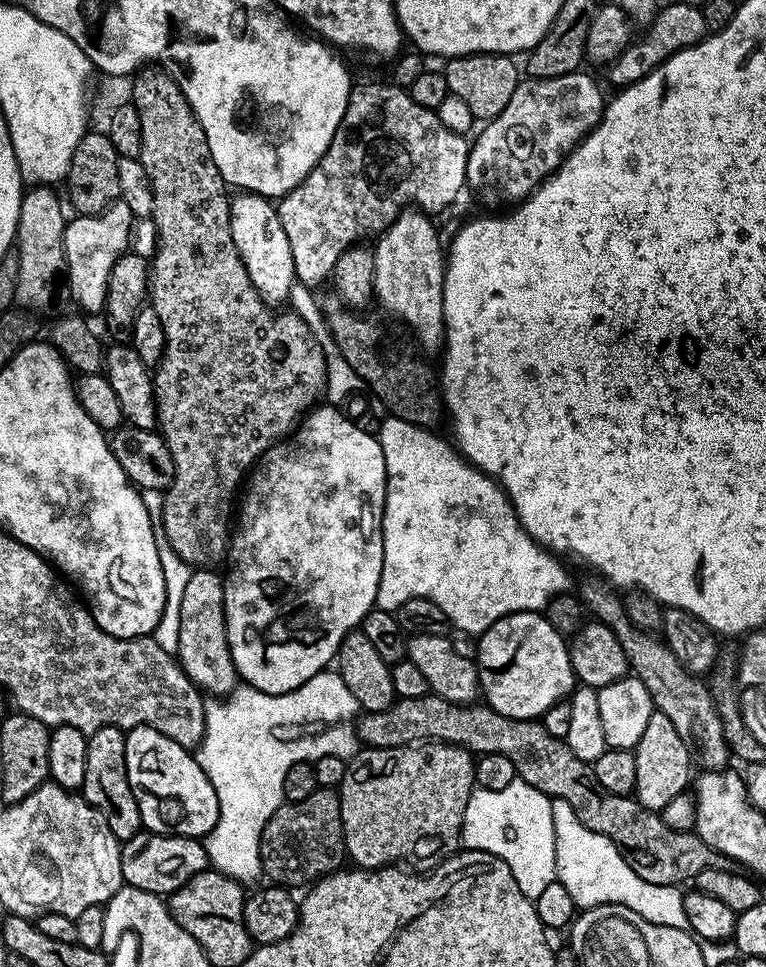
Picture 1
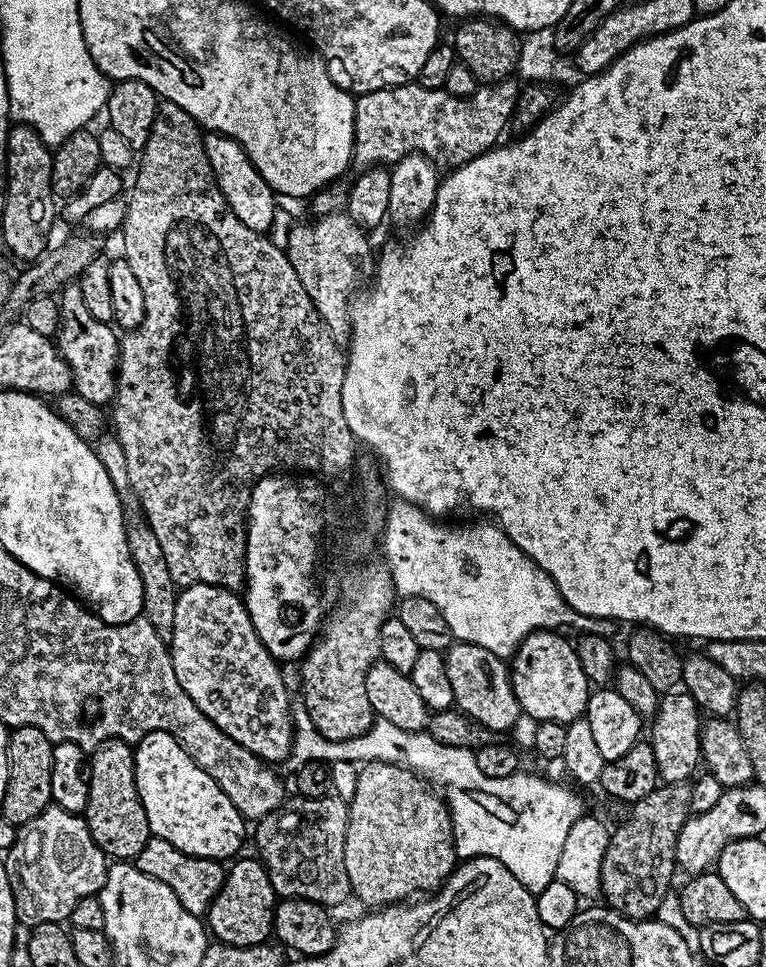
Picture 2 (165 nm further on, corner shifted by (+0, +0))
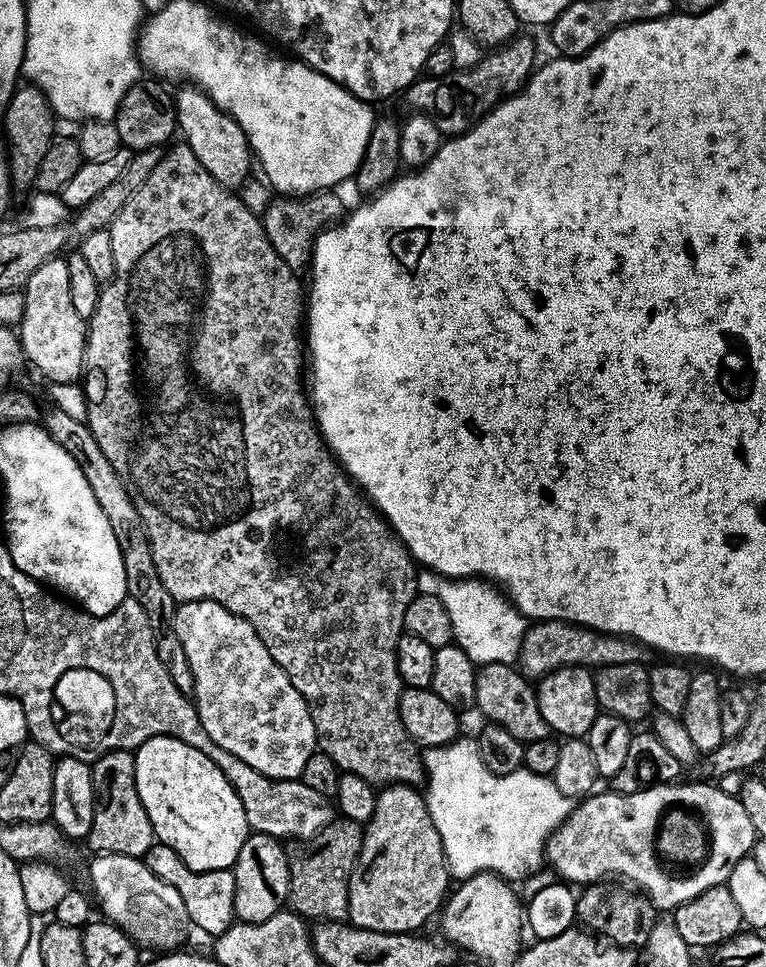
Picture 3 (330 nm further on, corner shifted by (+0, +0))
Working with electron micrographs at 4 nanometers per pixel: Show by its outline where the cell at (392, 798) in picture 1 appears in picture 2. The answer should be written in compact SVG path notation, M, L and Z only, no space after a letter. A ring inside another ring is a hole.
M374 760L365 763L363 767L360 768L360 773L358 774L358 786L354 790L354 798L348 805L348 829L346 830L346 874L348 875L350 886L352 887L352 896L355 897L355 899L360 899L361 902L364 904L372 904L368 906L387 906L389 904L395 904L397 902L404 902L407 901L409 898L412 898L407 898L407 896L412 896L415 894L415 892L424 892L423 894L428 894L431 893L433 890L439 889L441 885L443 885L444 881L452 875L454 869L457 867L457 864L458 857L456 855L456 849L454 847L454 841L452 838L452 816L450 813L448 813L448 805L442 799L441 793L439 791L433 790L427 780L417 776L416 773L412 771L412 769L404 767L403 764L389 762L386 760Z

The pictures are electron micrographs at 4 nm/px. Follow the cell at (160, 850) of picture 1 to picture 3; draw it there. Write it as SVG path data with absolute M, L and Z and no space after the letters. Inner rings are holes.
M159 842L153 843L152 849L143 856L147 868L162 882L174 886L178 894L182 894L182 906L186 906L186 914L193 925L196 924L204 932L209 932L212 938L222 935L232 927L236 911L234 910L234 874L232 868L222 870L206 870L195 872L170 846Z

